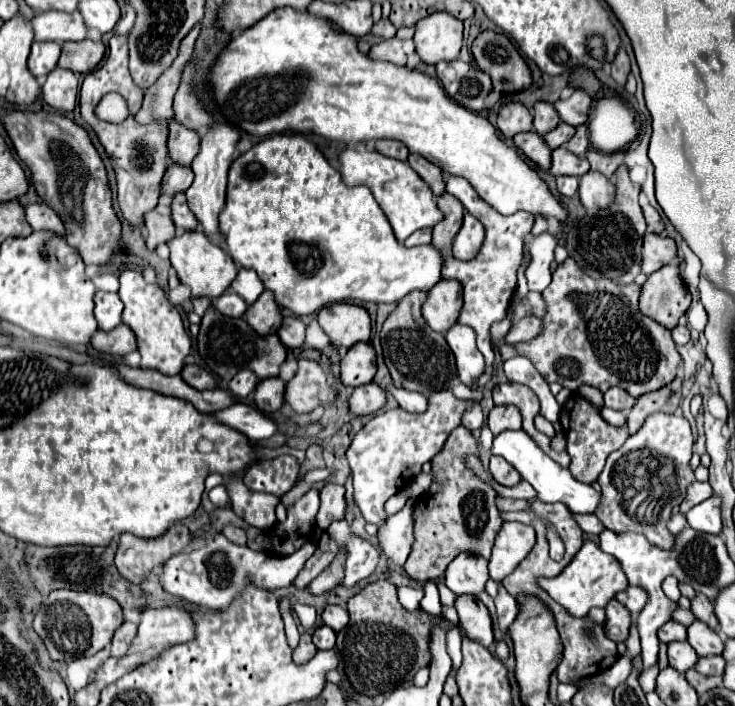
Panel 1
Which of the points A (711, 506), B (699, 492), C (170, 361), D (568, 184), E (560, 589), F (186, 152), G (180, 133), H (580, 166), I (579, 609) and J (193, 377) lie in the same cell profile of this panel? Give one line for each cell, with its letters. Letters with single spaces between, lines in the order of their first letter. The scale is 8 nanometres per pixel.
A
B
C
D
E I
F G
H
J

